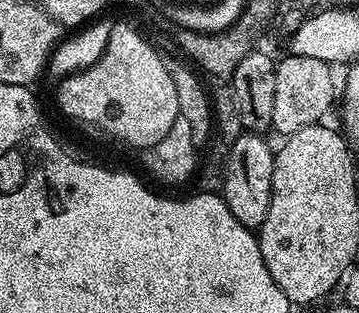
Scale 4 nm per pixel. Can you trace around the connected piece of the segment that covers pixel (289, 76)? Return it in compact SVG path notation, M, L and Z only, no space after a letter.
M291 53L285 54L285 56L284 60L281 58L279 62L277 62L276 72L274 73L274 117L272 118L271 130L273 132L277 131L277 133L280 134L280 137L293 135L294 133L298 133L298 129L306 129L310 125L321 122L321 120L325 118L323 115L331 109L332 102L334 102L335 99L337 102L338 99L338 79L335 79L335 77L332 76L332 71L334 71L333 64L323 63L322 61L314 61L314 57L298 57L297 55L293 55Z

